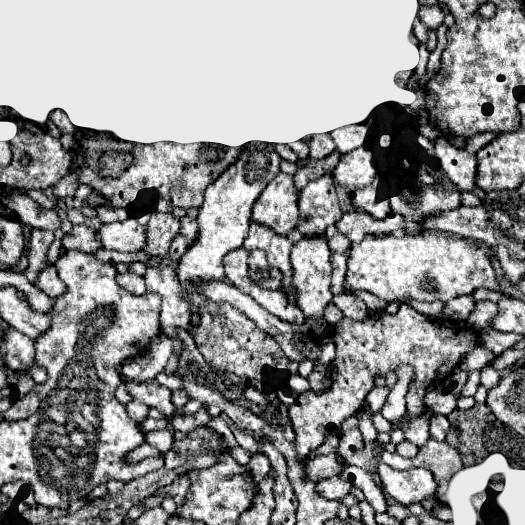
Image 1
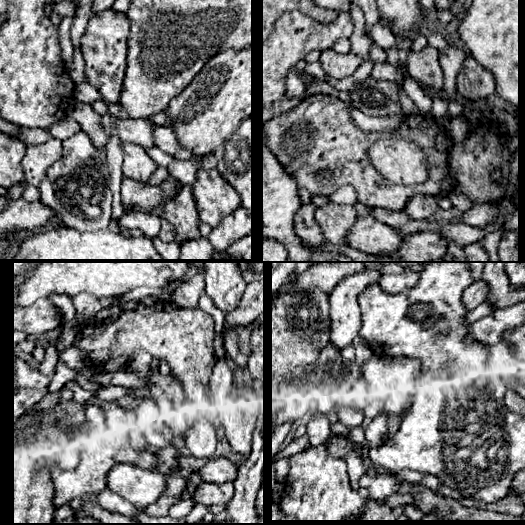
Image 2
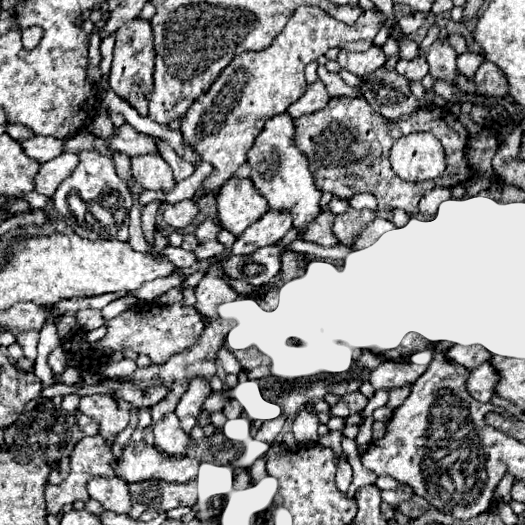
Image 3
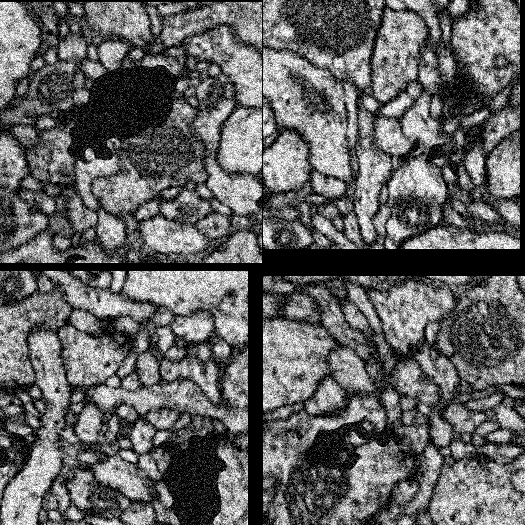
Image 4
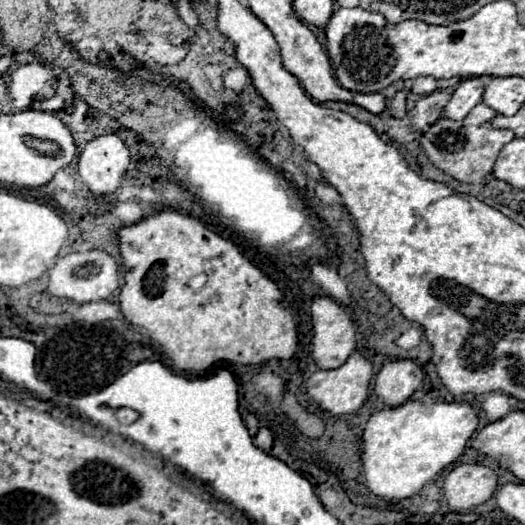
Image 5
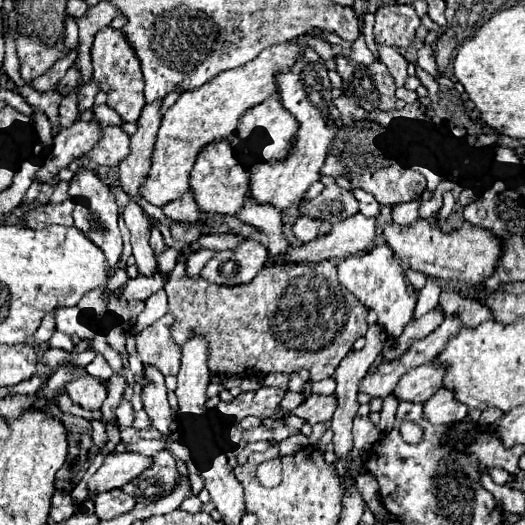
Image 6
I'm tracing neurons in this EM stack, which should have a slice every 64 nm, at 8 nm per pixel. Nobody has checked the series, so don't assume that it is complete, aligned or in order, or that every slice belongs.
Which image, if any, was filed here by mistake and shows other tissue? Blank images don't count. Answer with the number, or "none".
5

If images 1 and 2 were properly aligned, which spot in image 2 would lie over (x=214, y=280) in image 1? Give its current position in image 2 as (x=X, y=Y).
(x=306, y=272)

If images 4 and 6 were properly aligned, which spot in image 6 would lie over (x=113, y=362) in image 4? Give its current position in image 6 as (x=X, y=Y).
(x=135, y=349)

